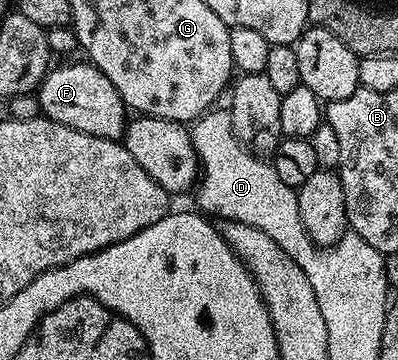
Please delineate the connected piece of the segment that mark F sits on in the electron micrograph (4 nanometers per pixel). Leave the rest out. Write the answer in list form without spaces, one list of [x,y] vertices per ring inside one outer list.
[[[73,62],[62,63],[65,64],[62,68],[50,67],[49,73],[41,79],[41,87],[35,93],[40,115],[95,138],[120,141],[125,134],[127,109],[119,90],[111,86],[111,78],[107,78],[107,74],[100,72],[94,64],[69,63]]]

